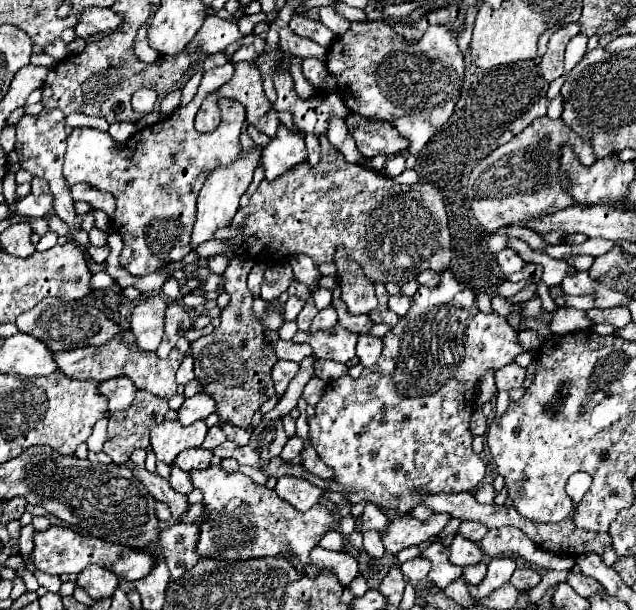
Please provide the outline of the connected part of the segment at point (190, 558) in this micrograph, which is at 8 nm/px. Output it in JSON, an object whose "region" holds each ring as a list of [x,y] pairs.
{"region":[[[177,523],[159,533],[159,547],[171,571],[171,579],[179,579],[191,569],[201,555],[197,555],[199,527],[195,523]]]}

